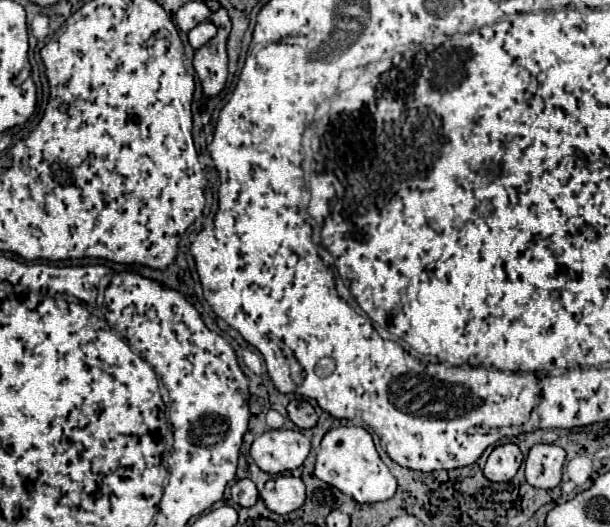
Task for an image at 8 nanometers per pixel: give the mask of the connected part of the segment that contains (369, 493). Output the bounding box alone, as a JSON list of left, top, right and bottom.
[314,426,396,504]

